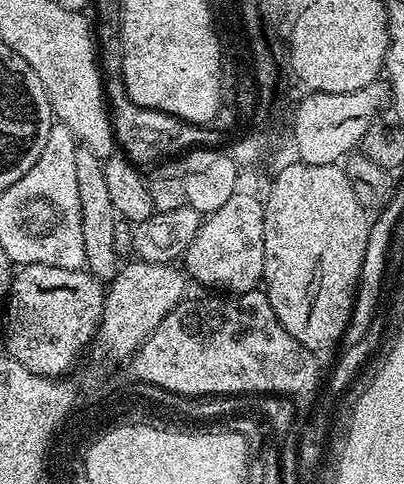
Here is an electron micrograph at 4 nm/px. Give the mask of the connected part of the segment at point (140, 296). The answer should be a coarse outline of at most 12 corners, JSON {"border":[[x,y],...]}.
{"border":[[135,259],[109,281],[101,324],[151,328],[187,295],[170,262]]}

